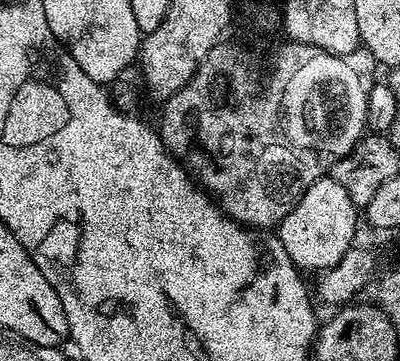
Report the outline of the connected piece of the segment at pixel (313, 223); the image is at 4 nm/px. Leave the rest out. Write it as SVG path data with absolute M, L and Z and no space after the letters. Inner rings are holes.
M326 176L316 179L307 190L301 191L296 208L278 223L276 233L284 244L284 252L288 252L299 271L321 272L340 264L343 256L355 245L354 225L357 222L360 222L359 207L352 204L348 192L336 184L333 176Z

